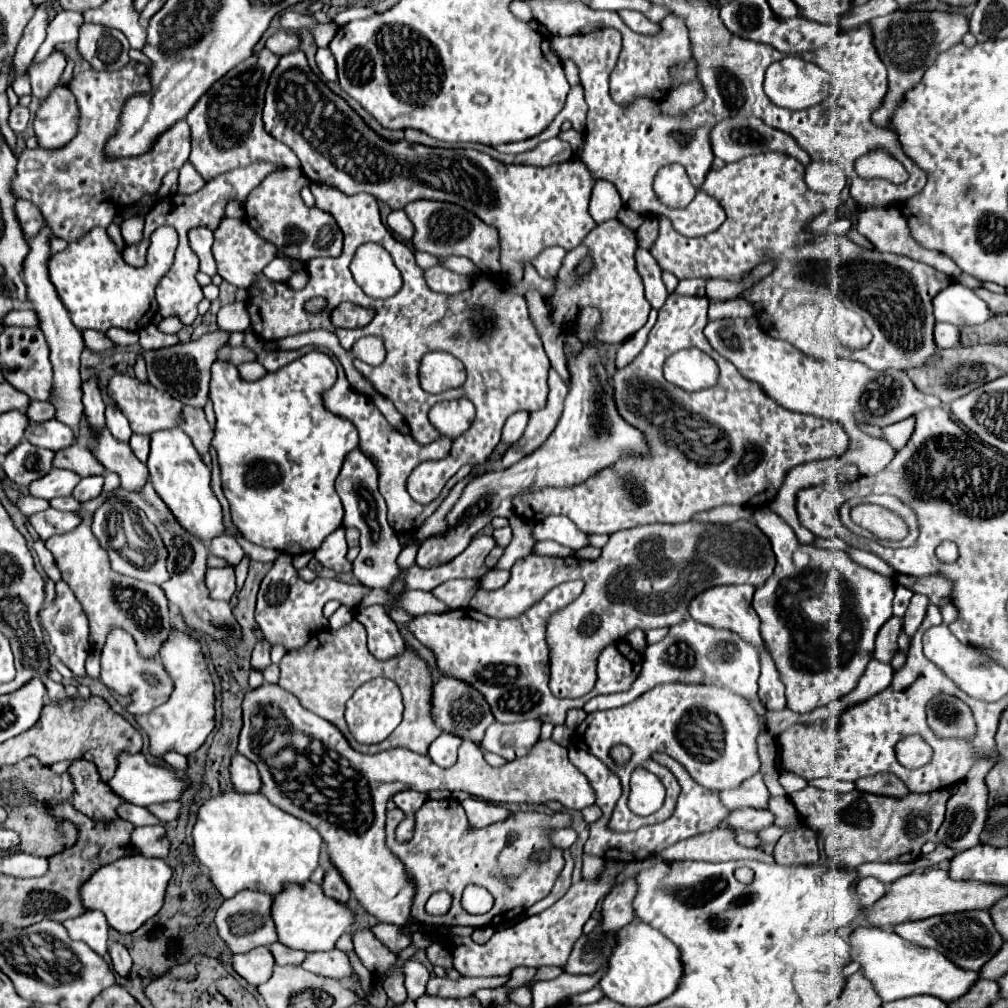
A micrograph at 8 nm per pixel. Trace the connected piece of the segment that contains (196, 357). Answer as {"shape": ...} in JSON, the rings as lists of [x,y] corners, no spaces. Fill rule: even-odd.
{"shape":[[[217,330],[217,332],[207,332],[199,340],[191,342],[179,342],[175,346],[167,346],[161,350],[149,350],[143,352],[143,358],[147,362],[147,372],[149,372],[149,382],[163,390],[169,392],[173,398],[181,400],[187,406],[203,408],[207,404],[207,392],[209,392],[209,380],[211,380],[211,364],[217,360],[217,350],[229,342],[229,332]]]}

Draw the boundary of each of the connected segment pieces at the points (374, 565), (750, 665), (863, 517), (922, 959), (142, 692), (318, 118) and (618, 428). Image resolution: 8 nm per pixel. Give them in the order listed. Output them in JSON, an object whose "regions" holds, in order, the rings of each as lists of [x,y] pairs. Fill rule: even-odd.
{"regions":[[[[361,450],[347,454],[345,464],[337,476],[335,490],[345,510],[342,525],[345,528],[355,527],[361,532],[361,552],[353,562],[355,578],[369,588],[387,588],[399,572],[397,546],[401,544],[387,522],[387,506],[377,490],[377,468],[367,460],[367,456],[363,456]]],[[[693,618],[683,620],[681,624],[675,624],[669,628],[669,634],[657,642],[649,644],[645,650],[645,662],[639,678],[633,682],[631,690],[627,692],[599,695],[591,698],[585,704],[585,712],[593,710],[607,710],[607,708],[617,708],[623,704],[633,702],[637,696],[643,692],[651,690],[657,684],[667,684],[667,682],[683,682],[683,684],[709,684],[709,686],[719,686],[727,688],[737,696],[743,696],[745,700],[761,702],[757,696],[757,678],[759,678],[759,652],[741,640],[737,634],[729,630],[715,630],[705,624],[695,622]],[[711,642],[713,642],[713,658],[711,658]]],[[[859,504],[851,510],[853,522],[883,540],[903,540],[909,534],[907,522],[895,512],[877,504]]],[[[857,928],[851,934],[849,944],[851,944],[851,958],[861,962],[863,974],[873,982],[883,1002],[901,1000],[917,994],[931,994],[949,1002],[961,998],[979,980],[979,972],[965,972],[963,968],[957,968],[957,964],[947,960],[947,956],[943,956],[941,952],[907,942],[893,930]]],[[[113,628],[107,636],[107,642],[103,646],[103,654],[101,654],[101,682],[111,690],[117,692],[119,696],[129,696],[131,704],[127,706],[127,710],[131,714],[149,714],[153,708],[161,706],[163,702],[169,700],[171,692],[173,692],[173,680],[171,676],[165,672],[165,668],[161,668],[161,660],[159,656],[147,660],[141,656],[141,652],[137,650],[137,644],[133,640],[133,636],[129,636],[129,632],[125,632],[123,628]],[[143,672],[151,672],[159,678],[157,686],[151,686],[145,682]]],[[[301,50],[283,56],[269,78],[269,86],[265,92],[265,108],[263,108],[263,126],[265,130],[279,142],[287,144],[297,158],[301,160],[303,174],[311,182],[325,182],[337,186],[345,194],[367,192],[375,198],[389,204],[393,210],[401,210],[405,204],[413,200],[441,200],[463,206],[465,210],[479,216],[485,224],[495,226],[501,240],[501,272],[507,282],[515,284],[523,278],[523,266],[533,262],[545,248],[561,246],[575,248],[583,242],[589,230],[595,228],[593,218],[589,216],[589,196],[595,186],[595,180],[587,166],[573,158],[563,164],[553,164],[545,168],[537,166],[507,166],[491,156],[477,150],[443,150],[443,148],[427,148],[427,146],[411,146],[409,142],[391,144],[379,138],[351,108],[349,104],[333,94],[321,78],[313,74],[307,64],[307,58]],[[321,148],[321,152],[329,154],[329,170],[321,170],[315,166],[313,152]]],[[[585,344],[577,356],[567,358],[569,368],[569,394],[565,400],[565,410],[555,426],[553,434],[537,448],[533,454],[521,458],[517,464],[509,468],[497,468],[487,474],[473,478],[459,502],[447,516],[449,530],[443,536],[433,536],[421,542],[417,552],[417,564],[421,568],[441,566],[451,562],[459,556],[471,538],[483,530],[491,518],[513,514],[511,500],[525,492],[525,490],[539,490],[539,488],[561,488],[561,486],[575,486],[585,482],[587,478],[595,476],[597,472],[609,468],[621,458],[641,458],[649,454],[649,446],[645,434],[637,428],[631,428],[615,408],[613,400],[613,384],[611,376],[601,362],[599,348],[595,344]]]]}

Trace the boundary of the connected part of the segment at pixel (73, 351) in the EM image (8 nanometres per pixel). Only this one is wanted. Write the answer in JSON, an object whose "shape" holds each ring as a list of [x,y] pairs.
{"shape":[[[43,228],[31,242],[31,252],[25,258],[25,268],[23,268],[23,280],[27,286],[27,298],[37,312],[41,320],[41,330],[45,332],[45,338],[51,348],[51,362],[55,368],[55,378],[53,378],[53,392],[51,392],[51,404],[57,408],[57,420],[67,424],[75,436],[79,436],[79,420],[83,414],[83,404],[81,404],[81,378],[79,378],[79,356],[83,352],[83,338],[81,332],[73,326],[69,312],[61,304],[47,272],[47,260],[49,260],[49,236],[51,230]]]}

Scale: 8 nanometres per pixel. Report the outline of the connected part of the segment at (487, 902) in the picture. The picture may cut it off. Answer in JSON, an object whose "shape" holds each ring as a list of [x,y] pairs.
{"shape":[[[467,886],[463,890],[461,906],[469,914],[487,914],[493,908],[493,896],[481,886]]]}

